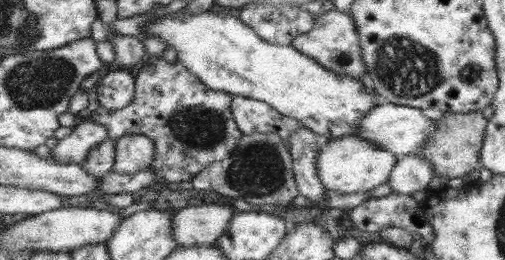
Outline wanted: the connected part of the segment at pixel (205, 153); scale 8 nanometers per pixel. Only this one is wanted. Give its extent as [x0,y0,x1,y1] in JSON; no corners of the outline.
[88,56,244,184]

